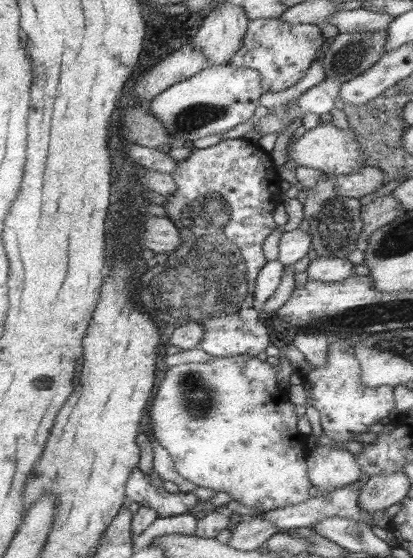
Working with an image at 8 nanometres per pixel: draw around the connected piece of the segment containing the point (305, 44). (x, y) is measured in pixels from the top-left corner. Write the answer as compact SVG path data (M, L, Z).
M278 18L250 20L244 43L230 62L234 67L257 71L264 93L284 91L299 83L317 59L327 42L321 30L322 25L317 23L288 24Z

